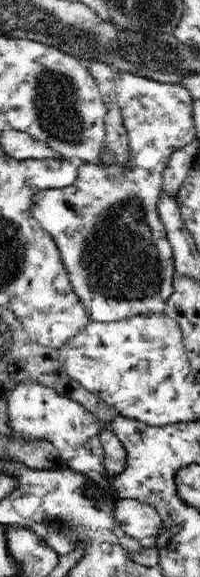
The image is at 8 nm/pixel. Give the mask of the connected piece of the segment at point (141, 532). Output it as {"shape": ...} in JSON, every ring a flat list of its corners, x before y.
{"shape":[[121,499,114,507,113,516,122,528,122,534,137,537,139,540,162,532,162,518,155,507,136,499]]}

